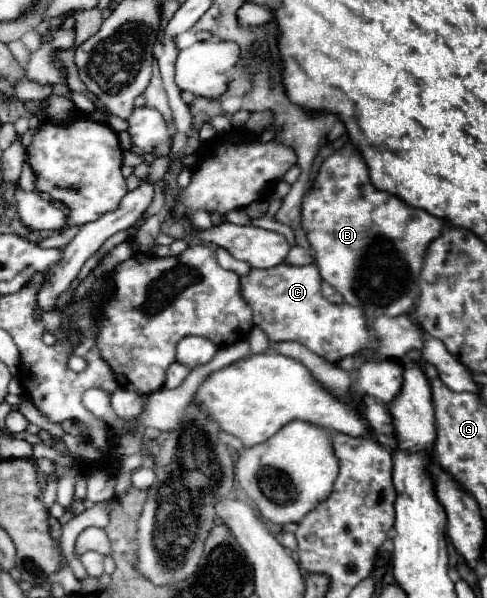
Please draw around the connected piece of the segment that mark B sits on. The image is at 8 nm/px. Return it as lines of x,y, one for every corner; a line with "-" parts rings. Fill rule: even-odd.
345,145
321,163
315,181
301,203
301,227
307,233
323,281
335,287
345,303
361,307
367,317
397,317
413,311
419,299
417,279
425,249
435,237
439,237
443,225
443,219
437,219
423,209
411,209
399,197
375,189
369,181
367,165
353,145

